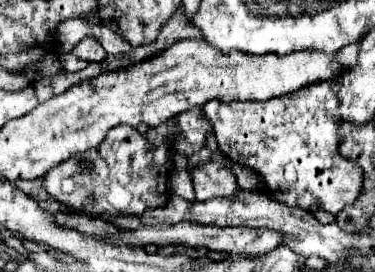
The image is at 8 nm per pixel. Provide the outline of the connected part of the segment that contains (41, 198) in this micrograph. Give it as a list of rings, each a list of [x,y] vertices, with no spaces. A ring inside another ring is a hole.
[[[38,179],[38,181],[18,181],[16,187],[22,189],[28,197],[32,197],[42,209],[46,209],[46,211],[50,211],[50,213],[62,209],[58,203],[54,203],[54,201],[48,197],[48,193],[44,193],[40,179]]]

